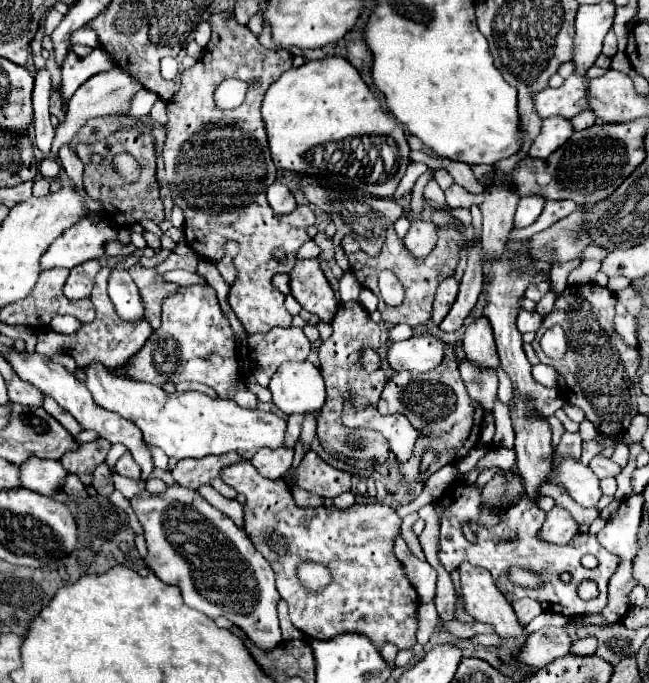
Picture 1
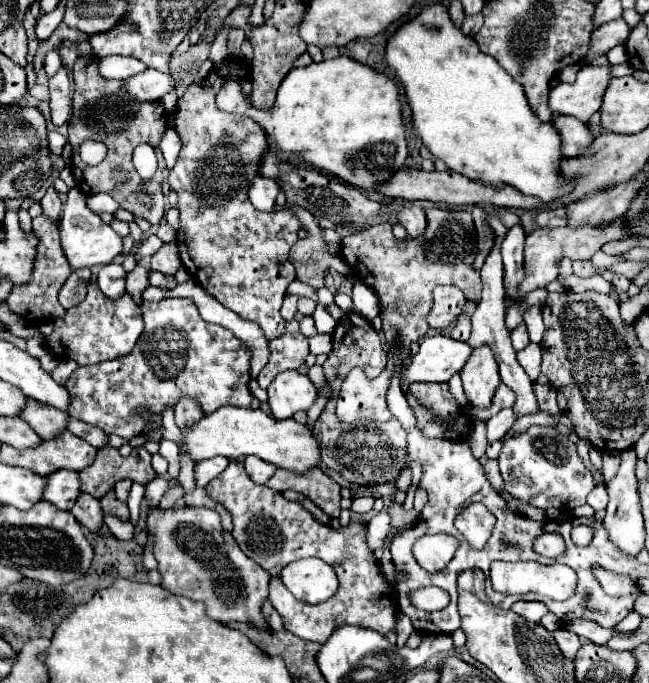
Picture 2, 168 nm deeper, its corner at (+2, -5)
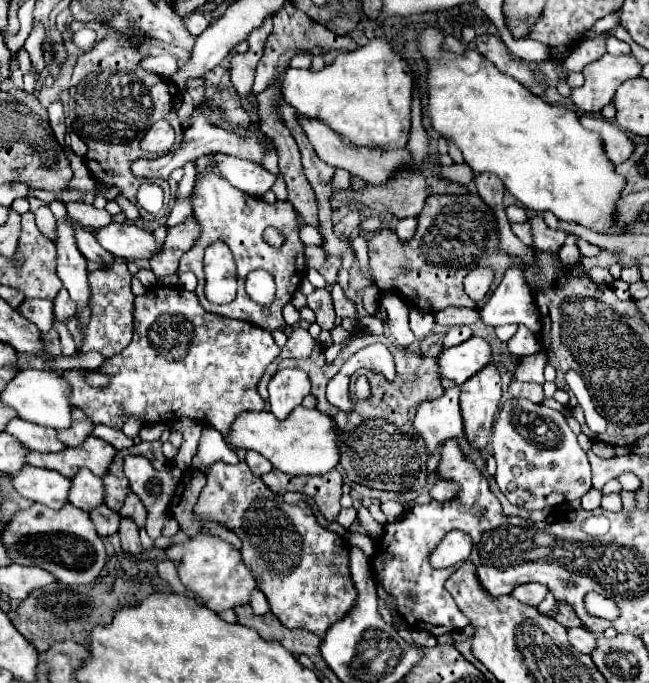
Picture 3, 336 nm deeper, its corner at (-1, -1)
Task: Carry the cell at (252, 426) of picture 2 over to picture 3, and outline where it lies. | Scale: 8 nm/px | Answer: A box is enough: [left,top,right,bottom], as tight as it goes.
[225,405,339,475]

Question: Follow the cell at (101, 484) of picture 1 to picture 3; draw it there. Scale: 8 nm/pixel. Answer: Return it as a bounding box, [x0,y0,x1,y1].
[119,519,143,557]

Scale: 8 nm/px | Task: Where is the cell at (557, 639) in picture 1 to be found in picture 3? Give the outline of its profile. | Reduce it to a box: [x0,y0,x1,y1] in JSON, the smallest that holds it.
[569,627,595,653]

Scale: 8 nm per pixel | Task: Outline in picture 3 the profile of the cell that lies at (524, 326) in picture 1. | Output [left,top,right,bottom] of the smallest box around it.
[507,325,541,359]

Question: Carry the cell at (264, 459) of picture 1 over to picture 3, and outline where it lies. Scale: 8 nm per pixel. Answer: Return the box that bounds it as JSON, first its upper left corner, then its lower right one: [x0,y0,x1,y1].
[245,451,273,475]

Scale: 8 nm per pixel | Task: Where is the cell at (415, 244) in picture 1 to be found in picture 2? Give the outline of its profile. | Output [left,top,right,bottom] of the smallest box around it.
[398,205,426,239]

